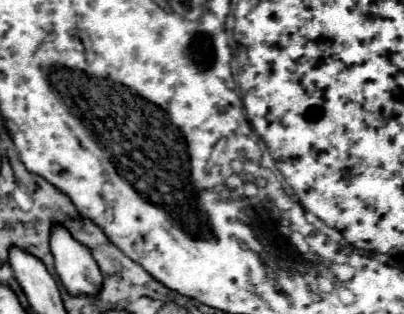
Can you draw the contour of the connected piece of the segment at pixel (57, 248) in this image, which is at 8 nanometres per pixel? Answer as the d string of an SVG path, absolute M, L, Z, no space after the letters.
M56 226L50 236L56 272L68 294L98 294L102 288L102 272L90 250L70 236L62 226Z

